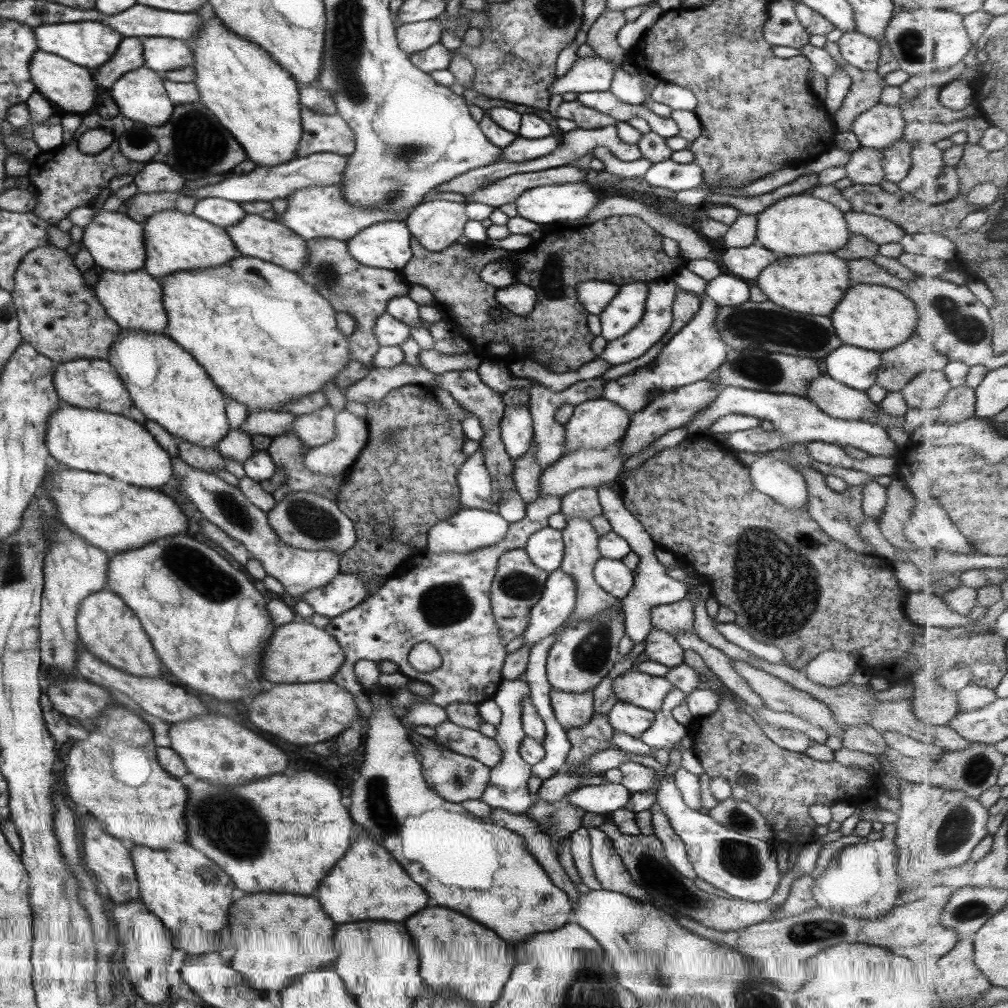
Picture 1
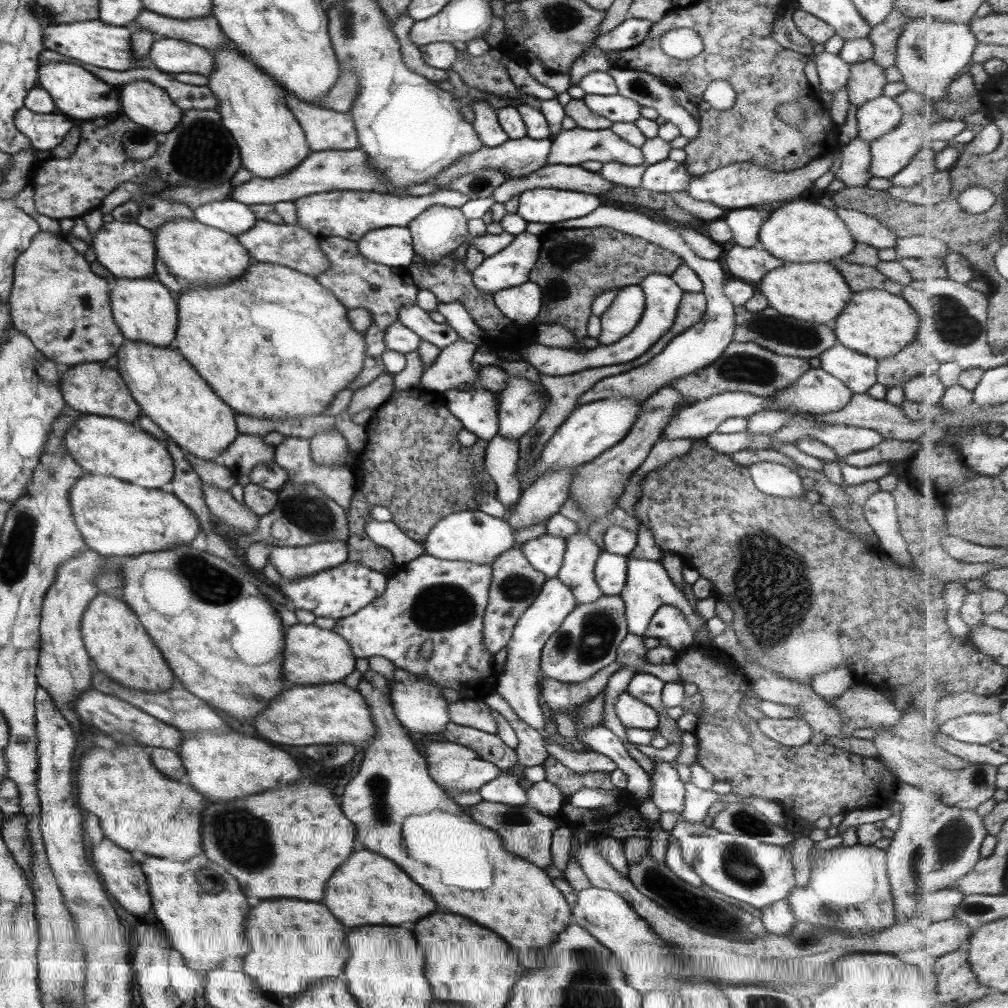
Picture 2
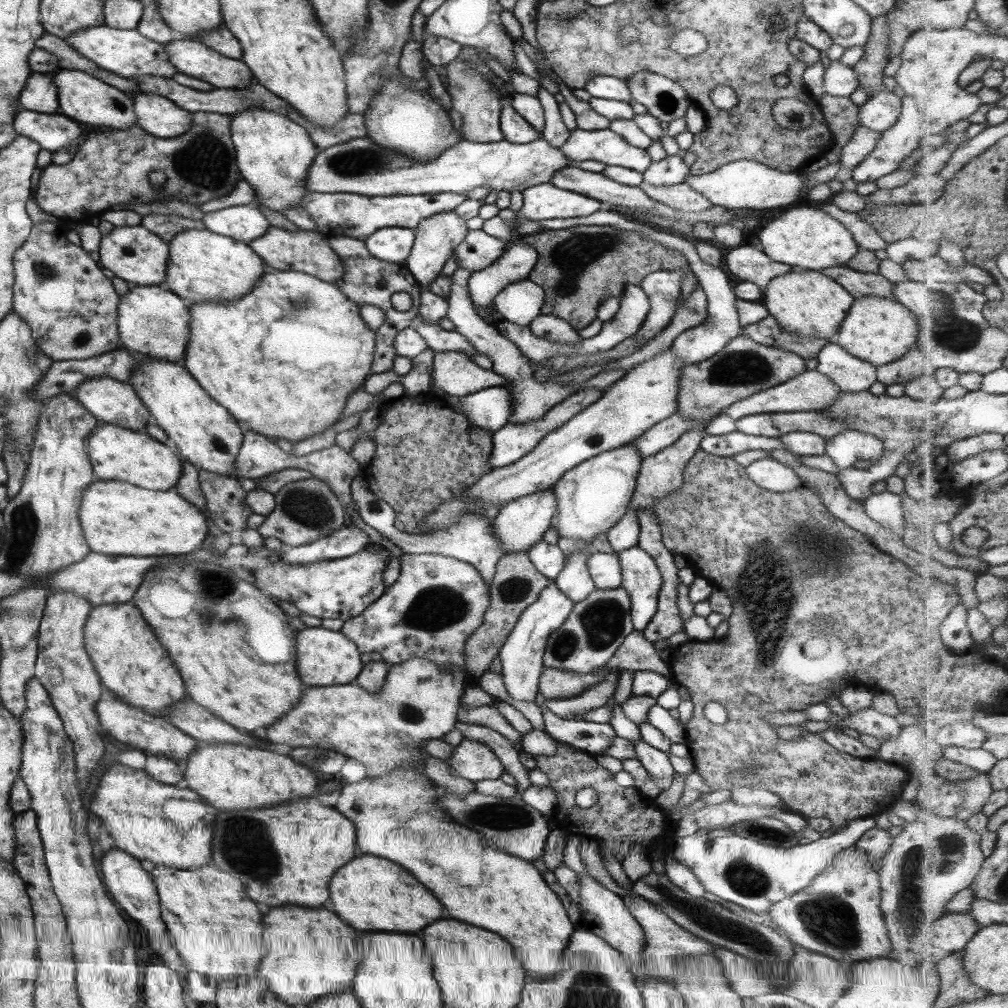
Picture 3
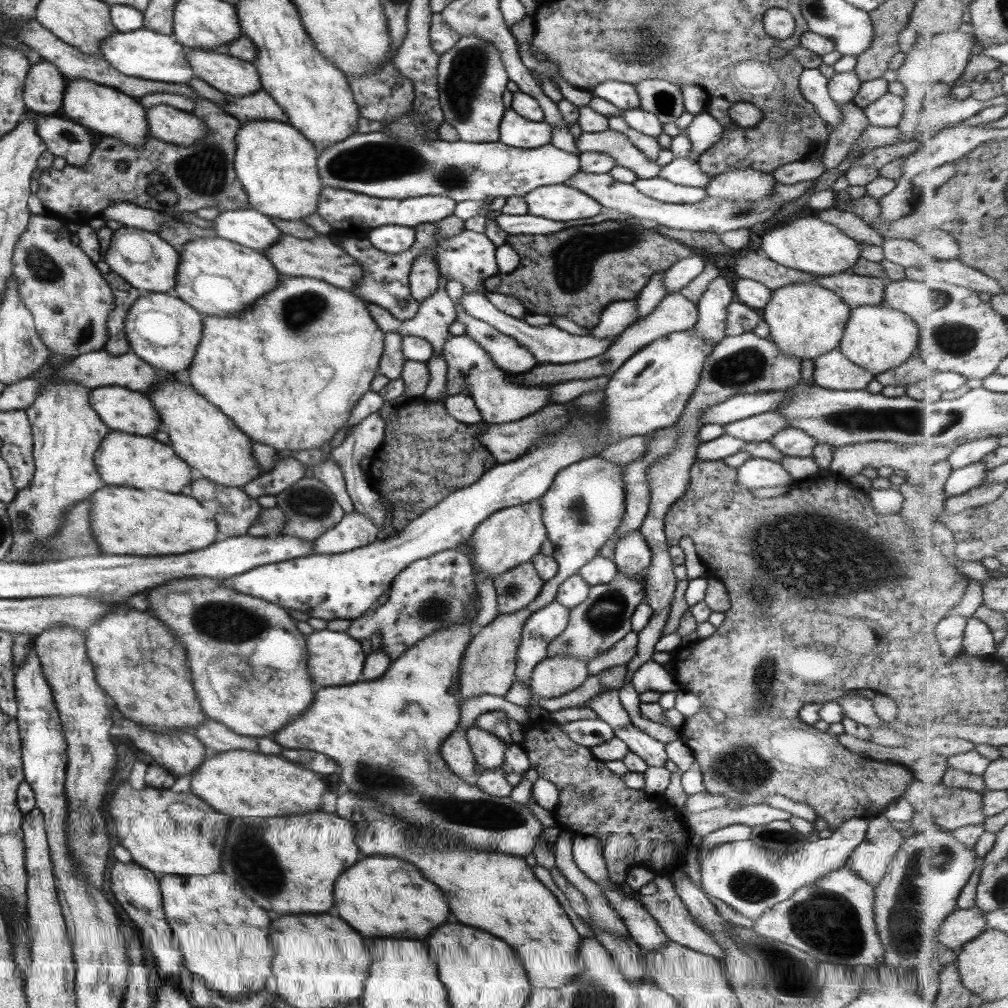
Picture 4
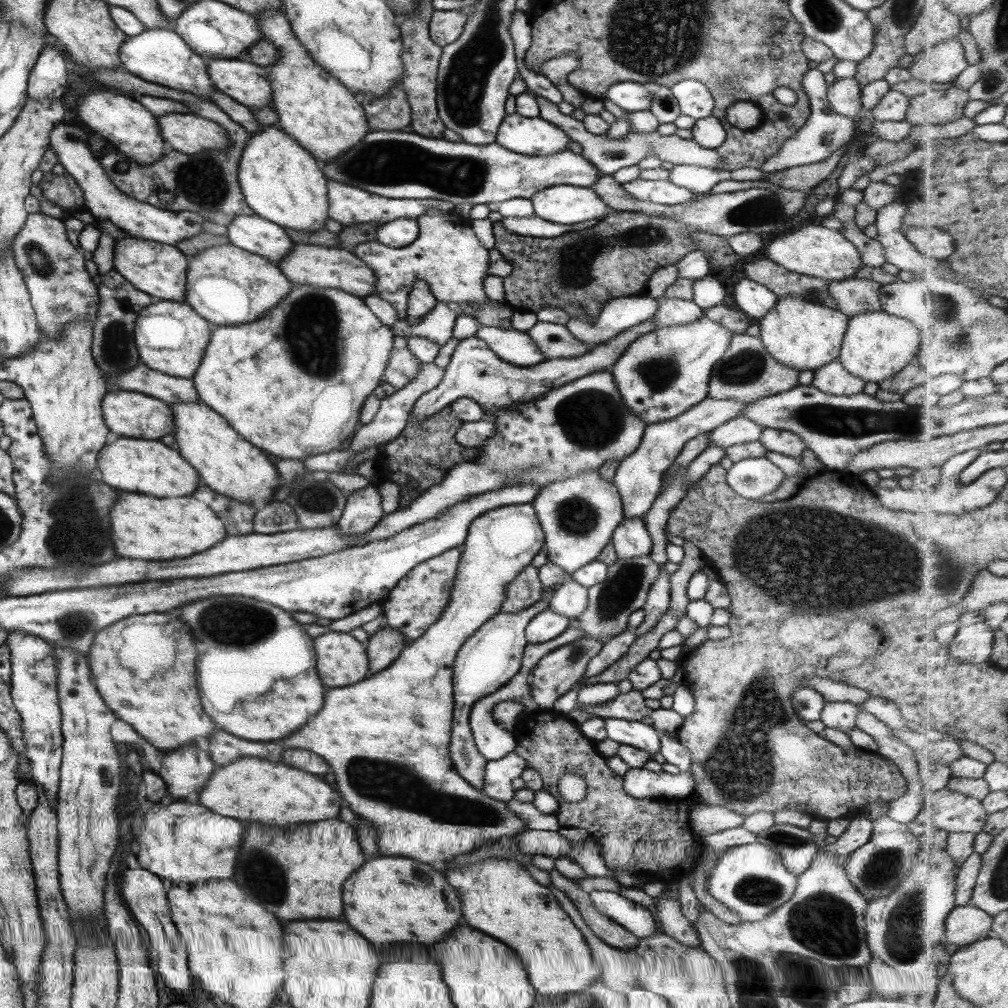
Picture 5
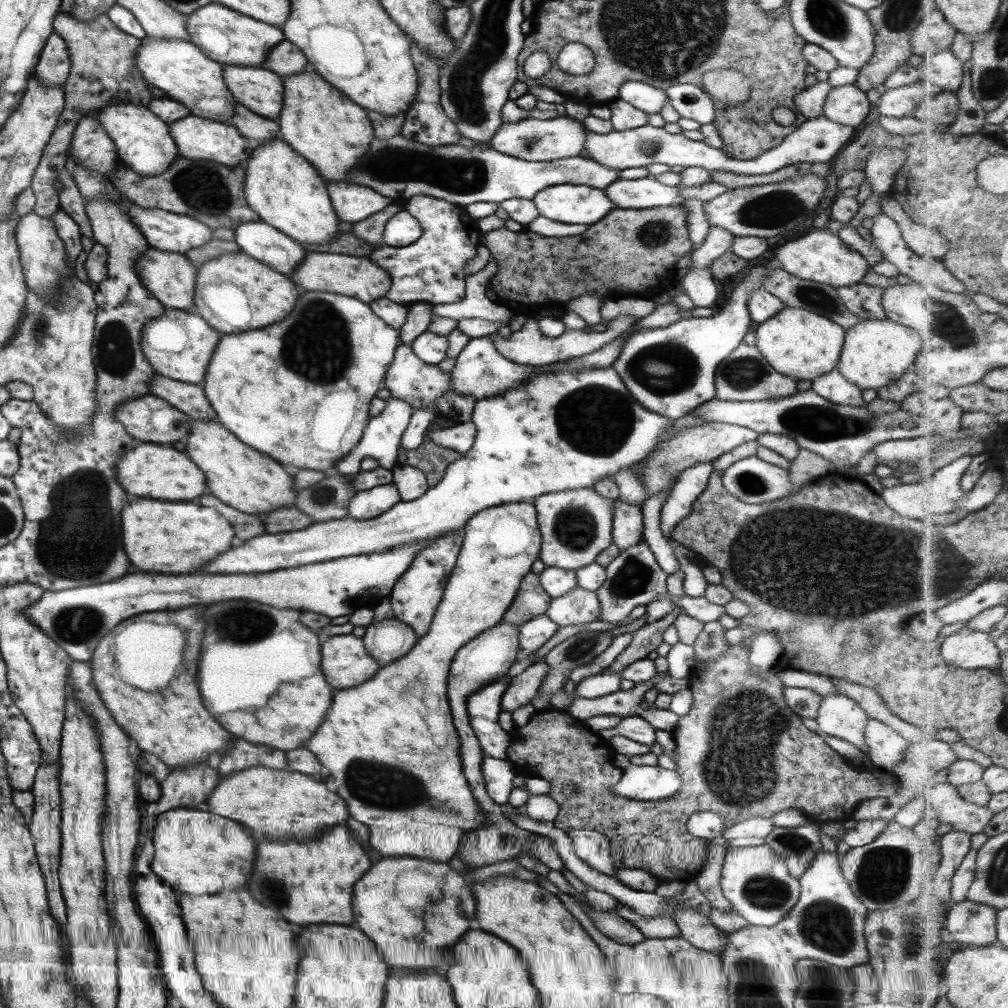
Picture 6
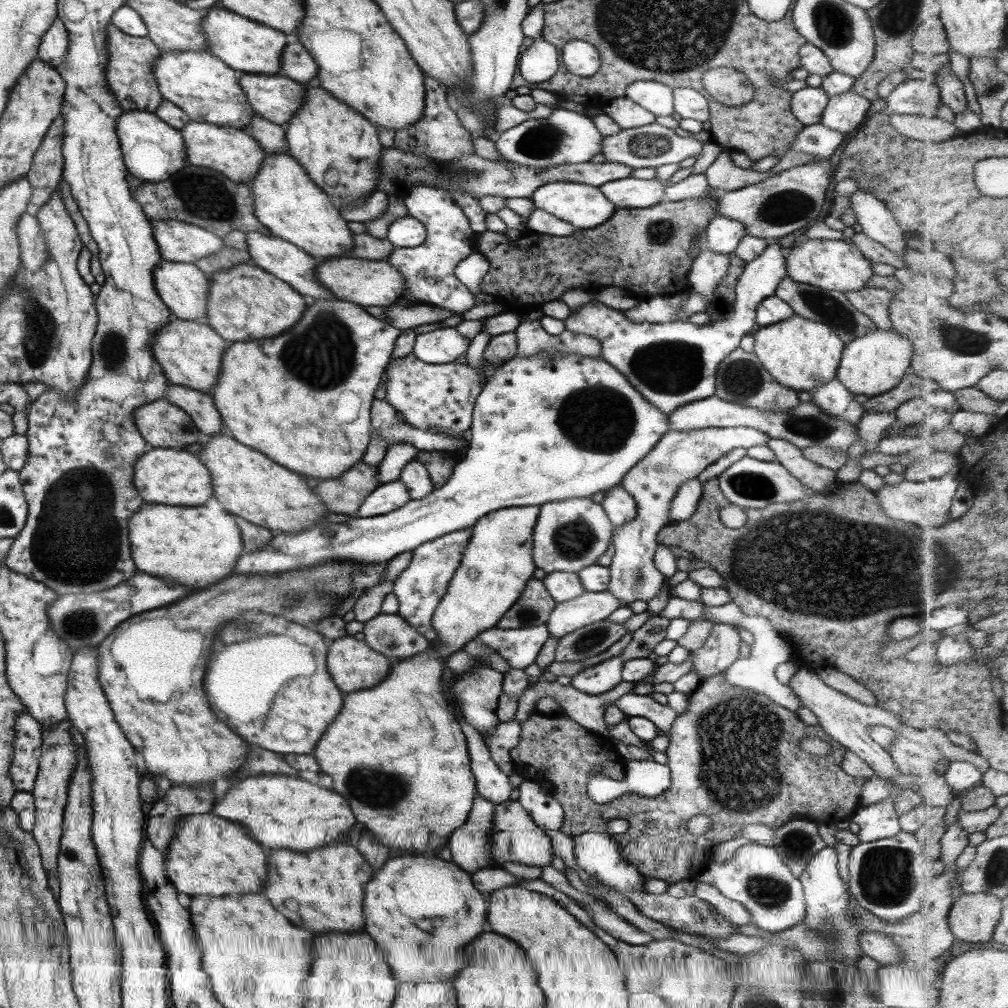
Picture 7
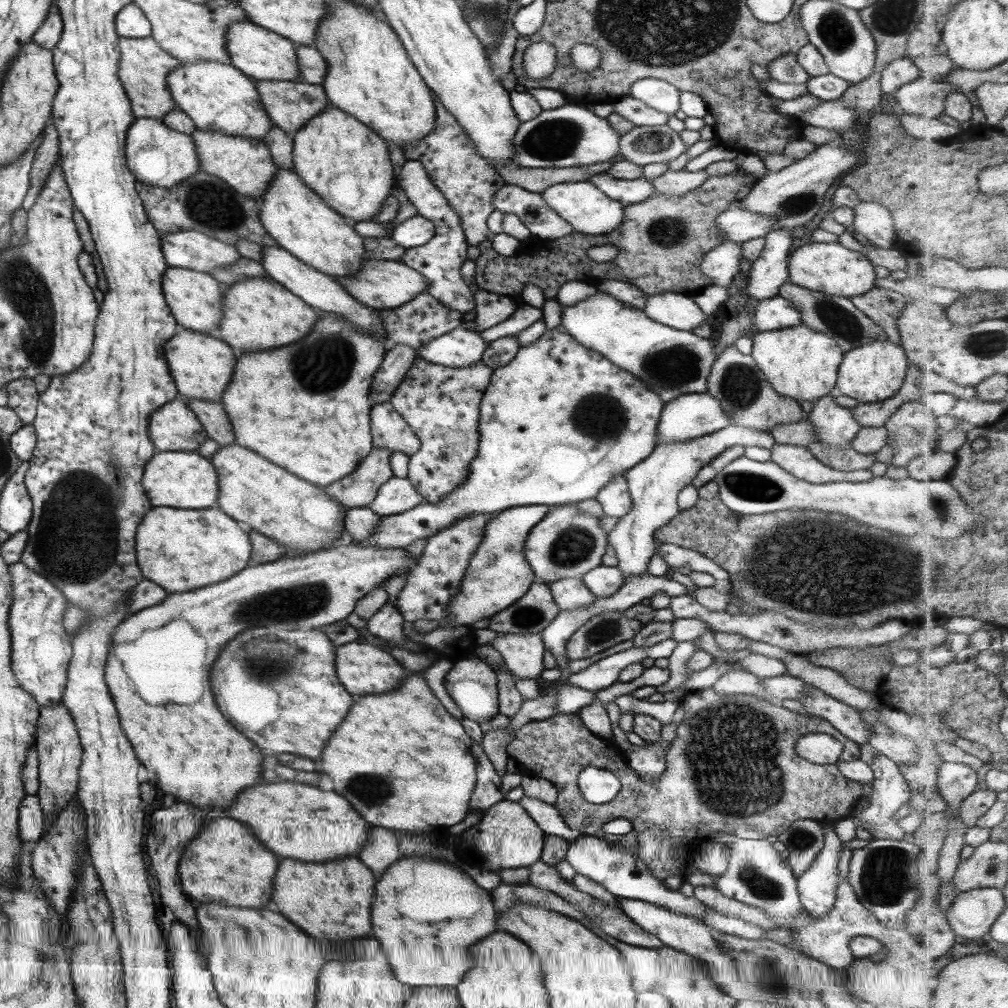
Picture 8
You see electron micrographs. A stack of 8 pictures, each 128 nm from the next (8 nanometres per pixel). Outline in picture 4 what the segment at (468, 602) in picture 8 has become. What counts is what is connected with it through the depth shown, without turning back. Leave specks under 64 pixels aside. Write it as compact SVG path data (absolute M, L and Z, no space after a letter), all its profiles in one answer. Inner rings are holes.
M539 500L503 508L490 514L475 526L469 538L469 545L473 549L470 560L474 576L481 571L483 575L493 578L503 571L530 561L532 556L539 553L541 543L545 539L547 533L541 521ZM473 619L458 623L422 638L399 658L393 659L380 678L358 682L355 686L329 686L317 690L313 704L283 726L273 740L291 750L307 748L321 752L337 762L341 768L341 782L365 799L377 801L391 815L411 825L411 833L429 831L431 844L460 846L467 850L506 853L525 857L532 852L543 830L533 813L509 797L498 797L479 790L447 768L441 760L441 743L455 730L459 720L459 662L473 633L477 630Z

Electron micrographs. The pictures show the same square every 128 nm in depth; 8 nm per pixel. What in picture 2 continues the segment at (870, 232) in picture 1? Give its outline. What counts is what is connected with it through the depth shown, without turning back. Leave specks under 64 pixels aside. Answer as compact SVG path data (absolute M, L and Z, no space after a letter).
M835 207L834 212L845 224L855 243L863 243L877 250L894 248L897 238L889 228L875 218L845 208Z

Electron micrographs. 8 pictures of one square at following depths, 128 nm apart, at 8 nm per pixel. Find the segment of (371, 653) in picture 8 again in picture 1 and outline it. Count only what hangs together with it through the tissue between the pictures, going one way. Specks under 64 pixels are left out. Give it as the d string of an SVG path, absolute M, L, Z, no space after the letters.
M296 619L285 626L275 628L269 638L269 644L263 650L261 660L261 678L267 682L327 682L337 673L343 663L341 648L334 638L323 629L315 628L310 623Z

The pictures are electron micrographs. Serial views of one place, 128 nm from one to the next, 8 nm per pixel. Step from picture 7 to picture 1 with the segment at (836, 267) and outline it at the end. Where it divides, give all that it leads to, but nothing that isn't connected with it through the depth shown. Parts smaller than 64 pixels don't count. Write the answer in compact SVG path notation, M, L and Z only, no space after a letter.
M802 192L781 198L756 215L756 242L778 257L796 257L832 253L847 244L850 232L841 213L833 204Z

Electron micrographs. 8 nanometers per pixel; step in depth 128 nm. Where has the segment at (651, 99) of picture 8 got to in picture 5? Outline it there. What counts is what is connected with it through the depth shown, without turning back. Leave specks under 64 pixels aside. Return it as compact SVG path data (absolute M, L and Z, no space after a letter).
M616 82L607 87L603 99L609 99L609 102L613 102L621 110L635 112L649 109L651 90L650 86L637 84L637 82Z

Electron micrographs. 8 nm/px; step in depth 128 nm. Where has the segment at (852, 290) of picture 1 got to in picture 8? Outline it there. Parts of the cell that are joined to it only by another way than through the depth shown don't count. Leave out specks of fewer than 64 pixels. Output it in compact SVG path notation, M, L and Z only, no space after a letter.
M871 341L869 344L857 346L842 355L837 367L835 392L849 398L855 398L857 403L873 403L884 401L899 391L903 384L908 360L902 346L889 341Z

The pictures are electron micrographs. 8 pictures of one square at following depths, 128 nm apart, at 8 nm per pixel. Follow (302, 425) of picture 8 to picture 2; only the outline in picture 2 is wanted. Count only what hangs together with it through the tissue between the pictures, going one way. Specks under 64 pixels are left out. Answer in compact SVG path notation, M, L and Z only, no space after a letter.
M251 262L245 273L232 282L210 286L205 288L190 288L175 297L177 302L177 331L175 339L170 346L177 351L189 364L197 371L197 374L205 380L213 393L221 399L235 414L243 414L251 418L261 418L262 420L288 420L289 418L319 415L333 395L340 390L345 389L361 371L363 361L365 360L365 340L362 340L362 334L353 330L353 326L347 322L347 309L341 306L329 292L322 288L313 277L300 274L295 270L290 270L286 266L266 263Z

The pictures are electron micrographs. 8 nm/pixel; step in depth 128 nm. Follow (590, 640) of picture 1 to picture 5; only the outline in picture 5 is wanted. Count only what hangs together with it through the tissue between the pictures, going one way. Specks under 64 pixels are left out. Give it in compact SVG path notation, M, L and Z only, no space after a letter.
M649 554L615 560L608 566L606 579L587 589L587 607L576 620L572 620L575 628L581 630L585 638L592 638L593 641L601 643L628 630L628 617L635 610L641 609L647 591L658 574L659 566L651 562Z

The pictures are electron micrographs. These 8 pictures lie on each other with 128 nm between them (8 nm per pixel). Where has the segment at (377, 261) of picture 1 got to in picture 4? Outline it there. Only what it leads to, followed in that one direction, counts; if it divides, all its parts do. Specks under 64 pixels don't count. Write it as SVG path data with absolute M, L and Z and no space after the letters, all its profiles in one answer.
M378 226L367 233L369 244L385 254L405 252L414 242L413 228L406 226Z

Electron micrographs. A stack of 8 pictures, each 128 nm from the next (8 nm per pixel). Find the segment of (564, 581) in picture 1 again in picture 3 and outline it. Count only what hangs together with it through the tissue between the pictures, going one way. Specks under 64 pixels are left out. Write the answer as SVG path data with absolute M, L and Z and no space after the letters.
M553 582L539 592L533 604L521 611L505 643L496 656L501 663L503 687L517 702L533 702L538 693L538 679L543 670L542 658L548 637L563 625L574 602L565 597Z

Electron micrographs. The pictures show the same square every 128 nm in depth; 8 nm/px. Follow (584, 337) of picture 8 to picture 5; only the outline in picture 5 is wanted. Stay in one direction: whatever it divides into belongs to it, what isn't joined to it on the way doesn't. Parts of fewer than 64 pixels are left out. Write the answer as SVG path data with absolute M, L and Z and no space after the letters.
M703 315L689 324L653 328L629 343L609 370L629 413L649 425L676 418L705 399L712 366L733 335Z

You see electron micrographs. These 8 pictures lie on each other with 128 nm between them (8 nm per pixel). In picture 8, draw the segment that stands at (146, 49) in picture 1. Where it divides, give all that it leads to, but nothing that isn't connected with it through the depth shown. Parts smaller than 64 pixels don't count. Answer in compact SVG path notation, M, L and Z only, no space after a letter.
M299 80L295 81L255 81L255 90L259 94L260 105L263 106L270 122L284 130L287 135L299 130L311 117L331 104L326 100L322 85L310 85Z

